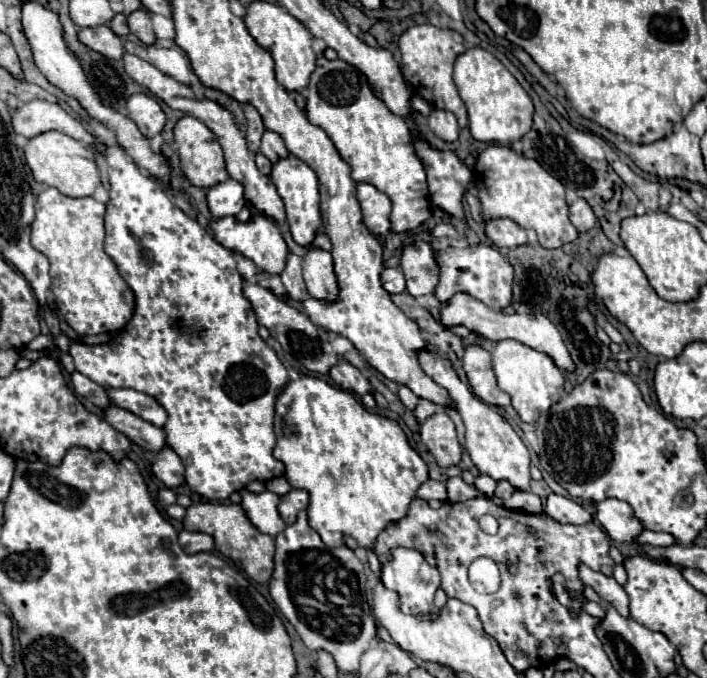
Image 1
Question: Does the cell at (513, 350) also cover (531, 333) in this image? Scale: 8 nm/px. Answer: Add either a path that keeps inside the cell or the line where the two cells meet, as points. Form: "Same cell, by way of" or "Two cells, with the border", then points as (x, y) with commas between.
Two cells, with the border (495, 345), (505, 339), (516, 339), (552, 357), (557, 367), (564, 372)

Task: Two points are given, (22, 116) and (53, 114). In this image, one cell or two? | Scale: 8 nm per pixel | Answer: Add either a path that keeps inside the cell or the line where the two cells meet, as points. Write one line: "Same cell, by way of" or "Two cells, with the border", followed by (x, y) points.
Same cell, by way of (37, 111)

